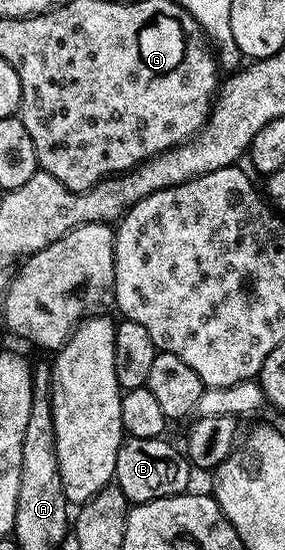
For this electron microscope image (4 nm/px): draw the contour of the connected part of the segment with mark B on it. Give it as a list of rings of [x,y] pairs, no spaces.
[[[128,437],[121,443],[114,483],[122,489],[129,504],[149,503],[171,495],[183,495],[189,490],[188,482],[192,479],[194,468],[189,463],[187,454],[166,440],[164,437],[158,439]]]

